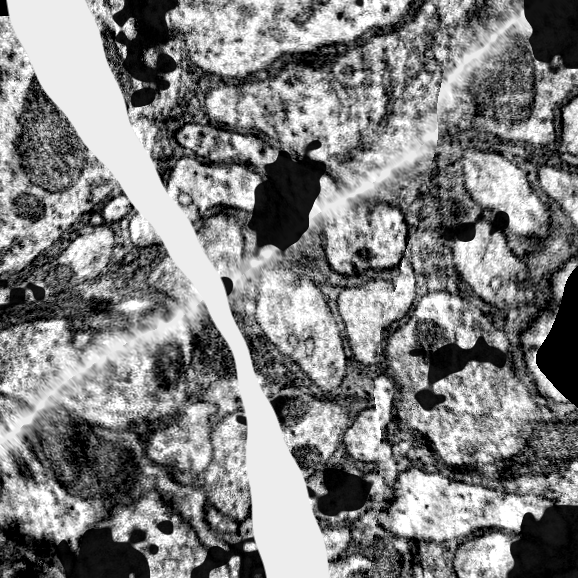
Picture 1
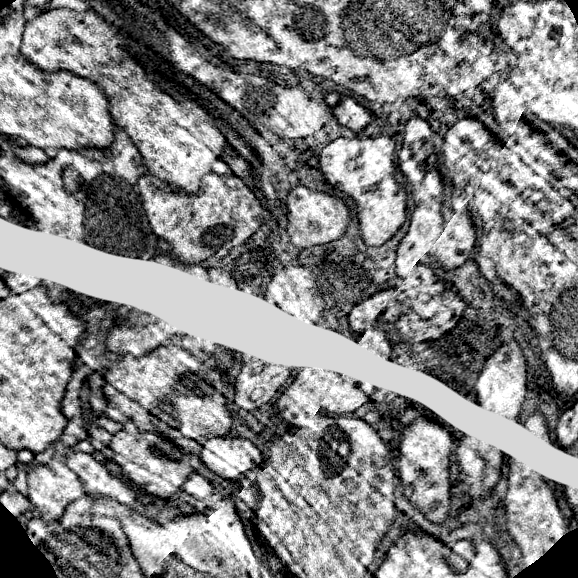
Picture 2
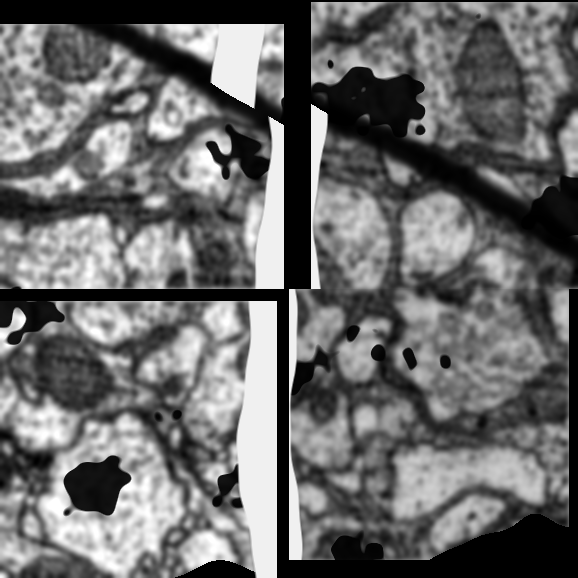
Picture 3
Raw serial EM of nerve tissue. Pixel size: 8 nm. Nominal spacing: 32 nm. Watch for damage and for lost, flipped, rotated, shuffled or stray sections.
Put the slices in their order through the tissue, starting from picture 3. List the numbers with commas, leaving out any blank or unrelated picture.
3, 1, 2

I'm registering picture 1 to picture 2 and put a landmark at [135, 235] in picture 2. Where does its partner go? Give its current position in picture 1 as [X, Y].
[111, 449]

